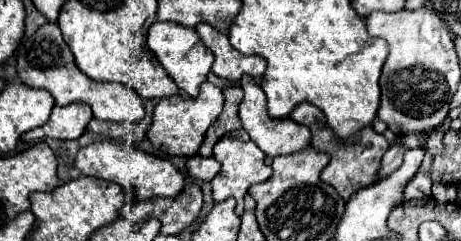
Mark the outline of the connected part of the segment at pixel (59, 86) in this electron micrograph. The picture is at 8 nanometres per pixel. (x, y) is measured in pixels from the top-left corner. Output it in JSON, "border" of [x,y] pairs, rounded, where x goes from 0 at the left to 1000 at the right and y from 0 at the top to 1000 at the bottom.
{"border":[[[100,91],[91,116],[82,116],[69,149],[61,149],[39,216],[35,290],[43,332],[65,365],[95,365],[104,373],[121,432],[143,440],[152,423],[187,423],[200,440],[200,465],[213,498],[239,498],[239,506],[299,506],[312,481],[312,423],[308,407],[269,349],[252,340],[208,340],[174,299],[174,282],[161,257],[161,232],[143,174],[134,166],[126,100]]]}

